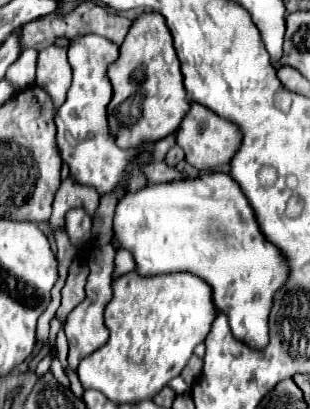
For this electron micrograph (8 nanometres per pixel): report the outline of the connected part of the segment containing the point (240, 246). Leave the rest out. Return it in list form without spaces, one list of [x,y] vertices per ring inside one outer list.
[[[207,173],[195,179],[183,179],[161,185],[147,185],[145,189],[125,195],[117,209],[113,221],[115,239],[121,249],[133,253],[137,261],[137,271],[141,275],[161,275],[161,273],[193,273],[205,279],[213,289],[215,305],[227,315],[229,327],[235,339],[243,341],[251,349],[265,349],[269,343],[269,311],[273,307],[275,293],[289,279],[289,263],[283,253],[265,239],[255,219],[253,207],[249,205],[239,183],[227,173]]]

